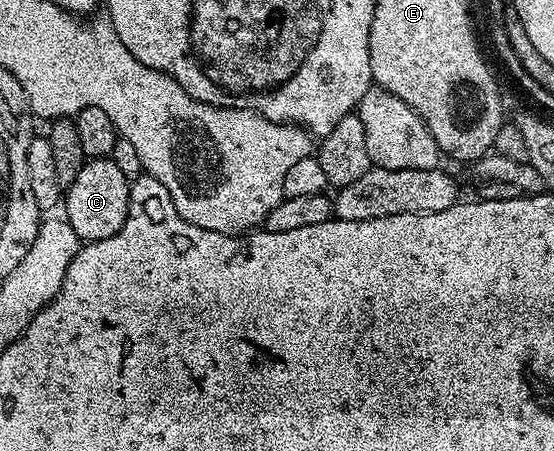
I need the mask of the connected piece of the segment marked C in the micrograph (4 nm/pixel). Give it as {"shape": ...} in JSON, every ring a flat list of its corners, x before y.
{"shape":[[90,158,83,163,76,178,64,192,64,219,77,234,79,241,112,238,124,226,130,201,130,184,112,158]]}

